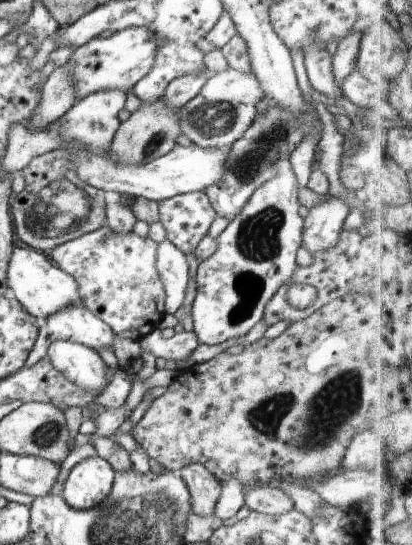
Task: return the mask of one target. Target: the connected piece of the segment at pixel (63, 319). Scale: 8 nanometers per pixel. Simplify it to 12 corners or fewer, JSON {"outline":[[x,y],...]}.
{"outline":[[86,307],[46,318],[18,371],[46,359],[48,346],[72,340],[98,352],[117,335]]}

